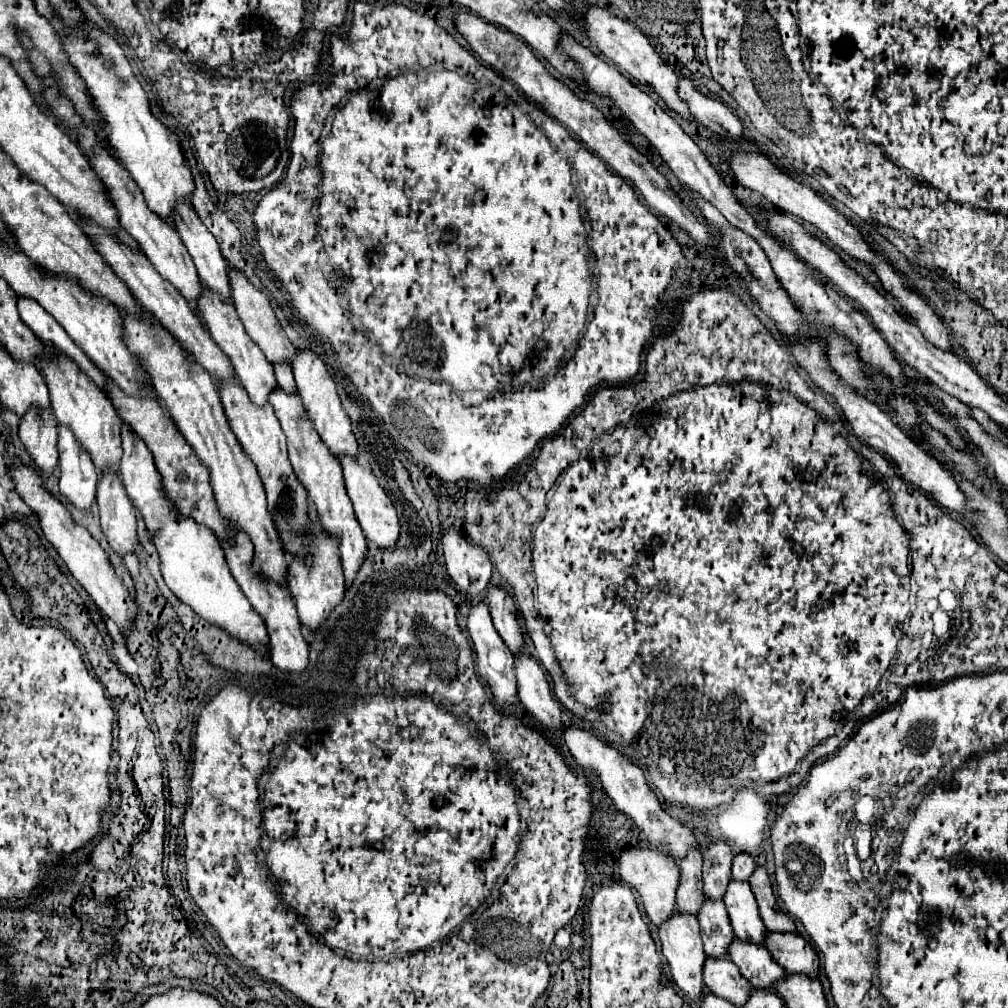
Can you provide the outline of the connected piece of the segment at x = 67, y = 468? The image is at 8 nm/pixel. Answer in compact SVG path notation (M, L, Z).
M58 428L58 452L60 452L60 492L78 510L92 512L96 502L98 472L92 468L92 460L76 448L72 432L68 428Z

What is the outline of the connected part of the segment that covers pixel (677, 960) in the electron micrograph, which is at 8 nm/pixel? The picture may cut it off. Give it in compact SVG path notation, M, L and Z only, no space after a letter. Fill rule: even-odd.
M680 914L672 916L672 920L668 924L660 926L660 940L662 940L662 954L666 956L666 960L670 964L670 972L672 972L676 986L684 992L686 998L690 998L694 1002L702 1002L704 992L706 992L706 984L704 984L706 952L704 952L704 944L702 944L702 936L700 936L698 918L680 916Z

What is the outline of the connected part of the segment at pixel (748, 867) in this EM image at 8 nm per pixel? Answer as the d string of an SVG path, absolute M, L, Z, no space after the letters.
M738 854L734 858L734 862L732 862L732 876L734 876L734 880L748 882L748 878L752 876L754 870L756 870L756 862L748 854Z

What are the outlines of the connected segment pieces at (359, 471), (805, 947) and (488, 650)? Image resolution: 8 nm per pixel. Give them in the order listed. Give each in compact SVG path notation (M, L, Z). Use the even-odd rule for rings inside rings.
M344 456L344 458L340 458L340 464L344 470L344 484L346 484L348 496L354 504L354 512L356 512L356 518L358 518L362 530L364 530L366 540L380 550L392 550L400 538L400 520L398 520L392 500L388 498L384 488L376 482L372 472L366 472L356 460Z
M768 932L764 946L788 974L802 974L808 978L818 976L818 968L820 968L818 956L814 948L800 934Z
M478 604L470 608L468 616L468 632L476 650L476 662L478 662L478 672L482 678L488 678L488 686L492 690L494 702L498 704L498 710L504 712L508 704L518 704L518 684L516 684L516 672L514 672L514 656L508 652L508 646L504 640L500 640L500 634L496 632L490 610L486 604Z

